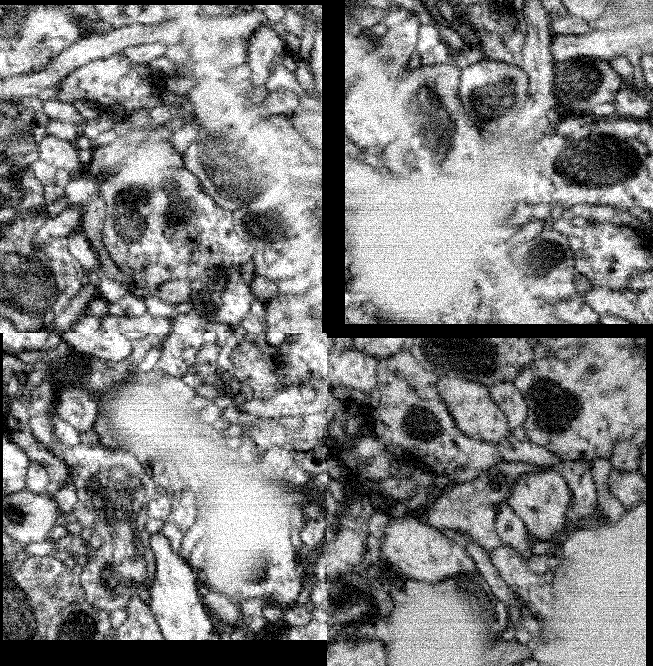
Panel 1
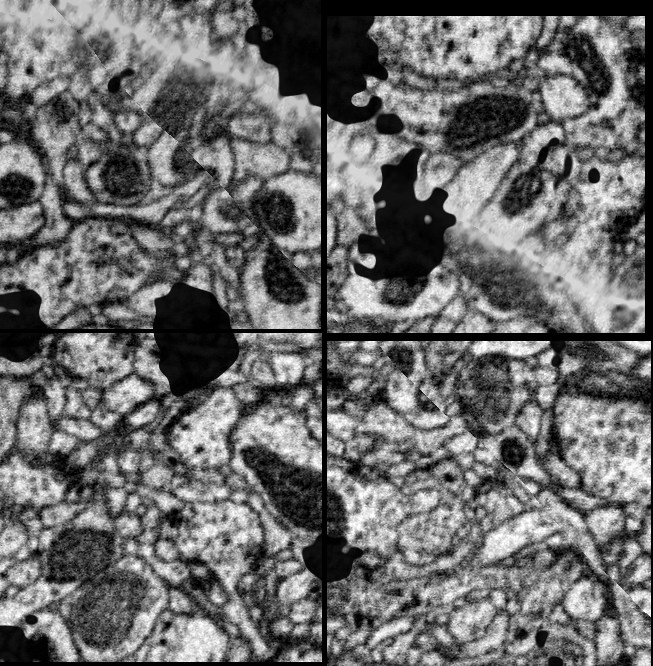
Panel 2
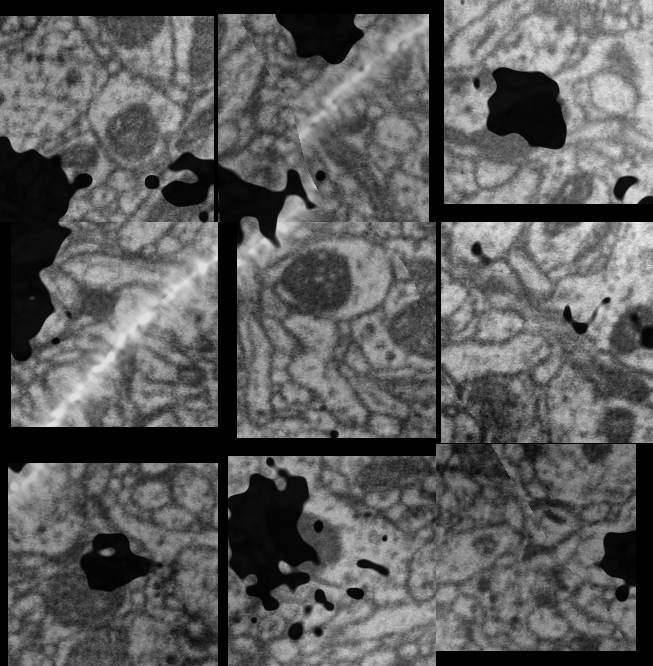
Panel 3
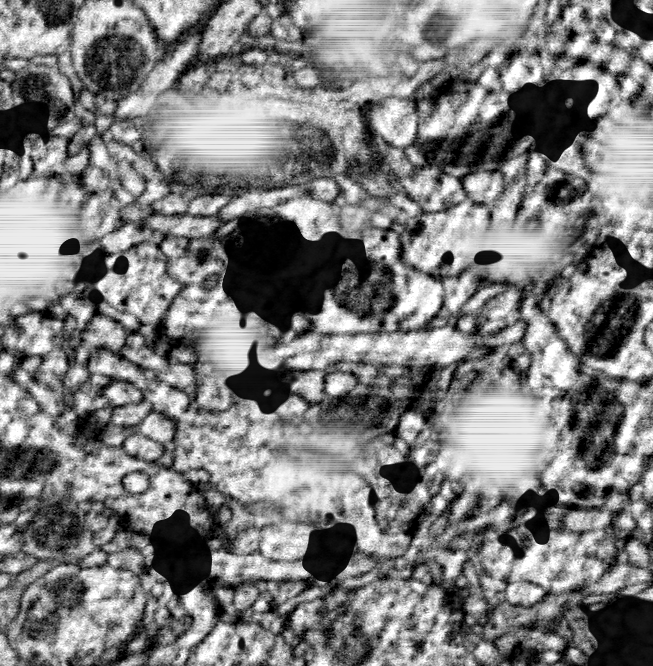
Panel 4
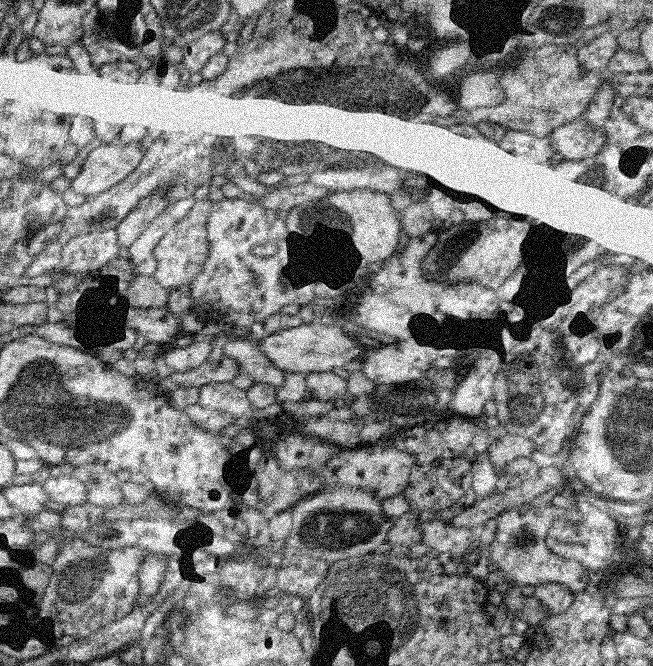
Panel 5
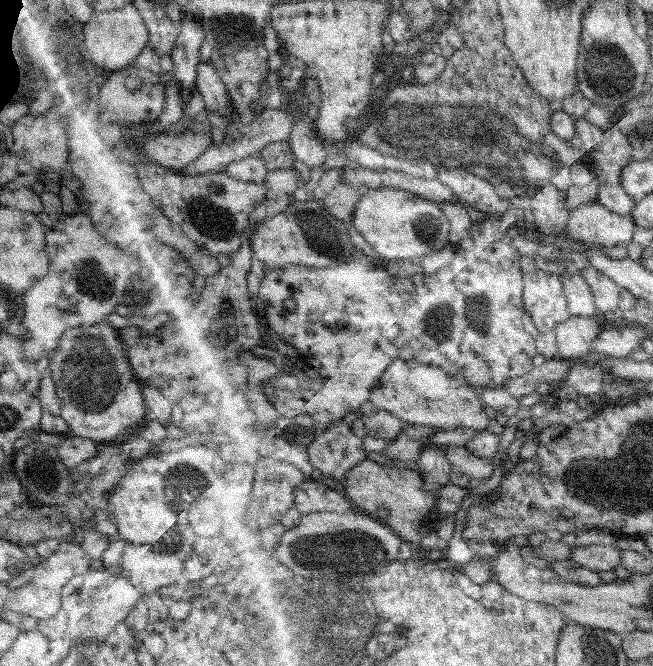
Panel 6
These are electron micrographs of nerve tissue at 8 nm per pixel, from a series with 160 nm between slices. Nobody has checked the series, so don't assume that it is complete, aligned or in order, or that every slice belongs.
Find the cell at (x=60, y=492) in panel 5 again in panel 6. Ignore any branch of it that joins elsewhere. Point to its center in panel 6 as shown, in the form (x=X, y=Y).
(x=596, y=559)

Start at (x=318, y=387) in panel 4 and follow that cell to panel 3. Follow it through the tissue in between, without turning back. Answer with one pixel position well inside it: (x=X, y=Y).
(x=314, y=366)

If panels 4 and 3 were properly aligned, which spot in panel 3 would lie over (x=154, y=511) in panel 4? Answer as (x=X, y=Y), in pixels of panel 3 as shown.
(x=194, y=578)

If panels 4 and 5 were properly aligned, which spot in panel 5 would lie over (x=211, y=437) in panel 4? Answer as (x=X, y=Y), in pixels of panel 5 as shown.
(x=257, y=408)

